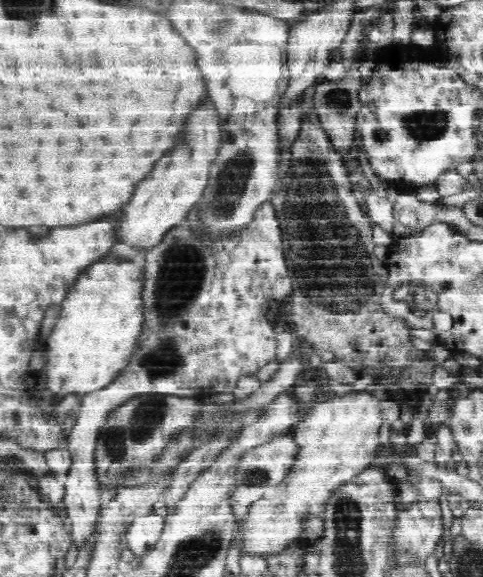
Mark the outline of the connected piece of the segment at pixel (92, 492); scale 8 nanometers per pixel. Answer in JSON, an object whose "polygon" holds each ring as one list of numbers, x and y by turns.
{"polygon":[[270,201,260,206,254,220,236,238,212,241,212,246,202,244,203,238,201,233,189,230,183,223,170,230,161,244,146,249,141,290,144,326,137,350,111,385,81,396,81,405,75,409,76,423,66,436,71,463,62,475,62,481,65,485,64,503,68,507,67,527,78,546,92,532,93,524,98,521,95,512,103,505,93,471,93,455,99,430,114,409,142,394,199,397,211,407,212,396,232,393,240,378,256,376,262,366,275,361,278,344,274,320,281,315,284,296,292,292,283,231,276,209]]}

